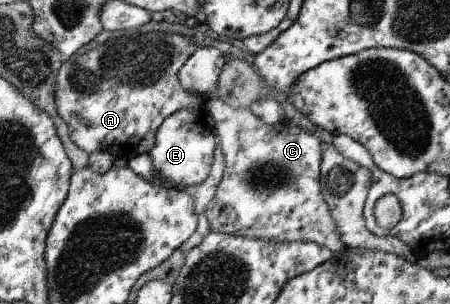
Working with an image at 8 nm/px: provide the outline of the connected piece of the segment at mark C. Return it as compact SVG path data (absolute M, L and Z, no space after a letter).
M218 97L204 103L215 120L214 131L218 135L218 146L226 158L223 182L219 184L215 200L207 208L211 232L272 242L314 242L324 245L324 248L329 248L332 252L347 248L335 216L320 190L321 140L287 121L266 124L251 109L232 108Z

